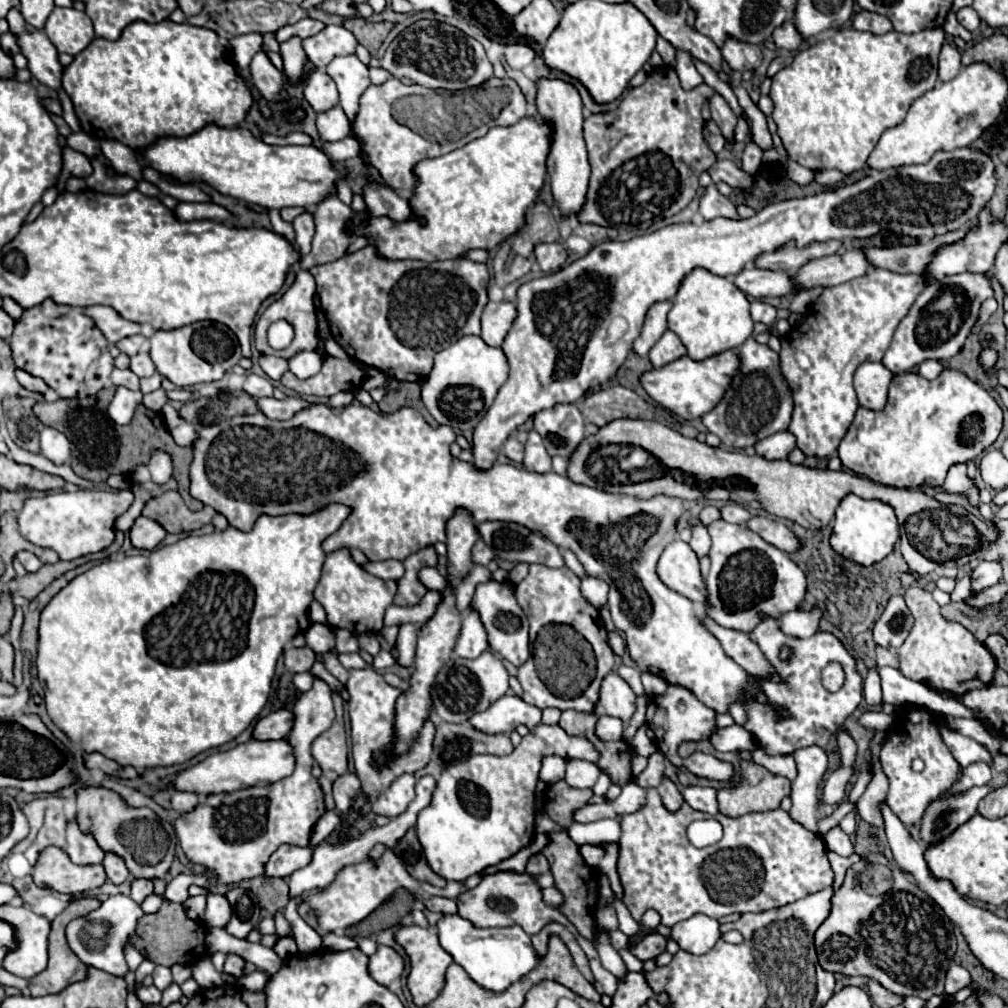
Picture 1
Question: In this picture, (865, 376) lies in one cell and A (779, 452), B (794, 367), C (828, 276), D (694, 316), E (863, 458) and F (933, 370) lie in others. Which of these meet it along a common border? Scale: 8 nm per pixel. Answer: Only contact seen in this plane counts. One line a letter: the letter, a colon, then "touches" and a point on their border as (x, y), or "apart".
A: apart
B: touches (853, 377)
C: apart
D: apart
E: touches (886, 401)
F: apart

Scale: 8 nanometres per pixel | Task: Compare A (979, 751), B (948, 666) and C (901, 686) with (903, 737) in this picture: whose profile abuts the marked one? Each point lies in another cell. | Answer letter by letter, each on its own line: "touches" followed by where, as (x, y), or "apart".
A: touches (950, 749)
B: apart
C: touches (924, 708)

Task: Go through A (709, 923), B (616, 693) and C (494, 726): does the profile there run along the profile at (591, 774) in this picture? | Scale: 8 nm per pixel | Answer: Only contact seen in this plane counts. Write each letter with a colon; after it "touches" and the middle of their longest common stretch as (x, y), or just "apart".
A: apart
B: apart
C: apart

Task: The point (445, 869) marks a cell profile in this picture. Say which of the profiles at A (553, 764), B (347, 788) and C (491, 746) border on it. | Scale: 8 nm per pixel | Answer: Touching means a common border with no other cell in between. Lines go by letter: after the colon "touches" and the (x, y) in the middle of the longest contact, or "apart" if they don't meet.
A: touches (547, 756)
B: apart
C: touches (481, 753)

